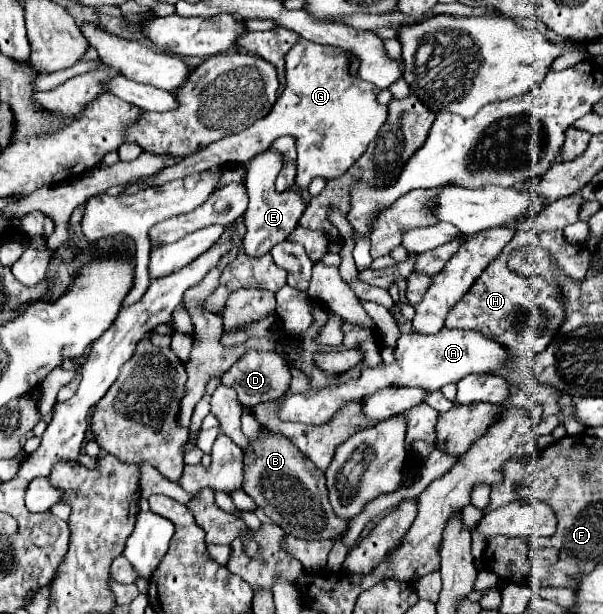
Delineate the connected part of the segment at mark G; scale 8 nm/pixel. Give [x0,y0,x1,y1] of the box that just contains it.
[123,40,387,196]

